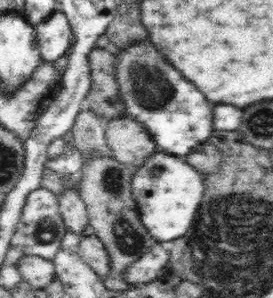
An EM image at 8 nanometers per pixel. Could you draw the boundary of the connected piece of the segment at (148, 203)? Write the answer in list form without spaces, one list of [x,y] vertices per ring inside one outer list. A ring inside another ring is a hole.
[[[158,152],[154,157],[148,159],[148,163],[144,167],[136,169],[136,175],[133,175],[134,195],[139,203],[139,209],[142,222],[148,229],[149,235],[157,241],[168,241],[168,245],[174,239],[182,238],[186,235],[186,231],[190,229],[194,217],[197,217],[200,201],[204,197],[204,177],[198,173],[193,167],[190,167],[182,157]]]

